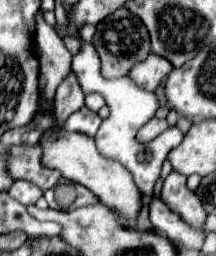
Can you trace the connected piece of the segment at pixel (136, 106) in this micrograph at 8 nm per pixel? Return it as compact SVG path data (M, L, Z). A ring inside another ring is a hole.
M86 42L82 44L82 52L72 58L72 72L76 74L78 84L82 88L90 88L90 92L102 94L104 100L106 100L106 104L110 106L110 116L106 120L102 120L102 126L100 126L100 130L96 134L96 146L98 146L100 154L106 156L106 158L110 158L110 160L120 162L122 166L126 166L130 170L130 174L134 176L136 186L146 196L152 196L152 188L154 188L154 182L160 176L162 162L166 160L168 152L182 142L184 134L178 128L168 128L166 132L162 132L160 136L156 136L152 142L140 144L136 140L136 132L158 110L158 106L160 106L158 98L152 92L146 92L144 88L138 88L128 76L114 78L114 80L102 78L100 76L100 58L98 58L96 48L92 44L86 44Z

